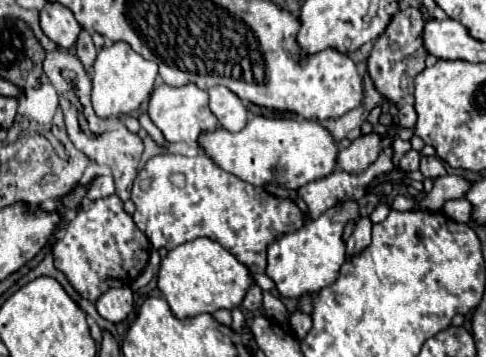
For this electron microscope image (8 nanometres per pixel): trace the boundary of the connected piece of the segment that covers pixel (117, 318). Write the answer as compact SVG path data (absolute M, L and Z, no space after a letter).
M128 286L112 288L96 300L96 310L102 318L110 320L112 324L120 324L134 310L133 295L133 291Z

